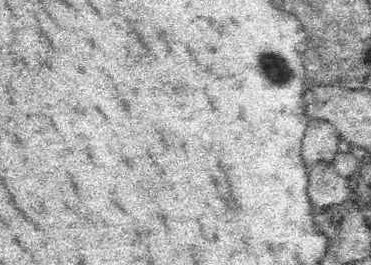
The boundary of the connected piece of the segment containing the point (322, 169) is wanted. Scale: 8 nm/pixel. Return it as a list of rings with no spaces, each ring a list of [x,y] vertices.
[[[319,164],[308,172],[307,200],[312,216],[345,203],[352,191],[348,181],[335,172],[334,166]]]

